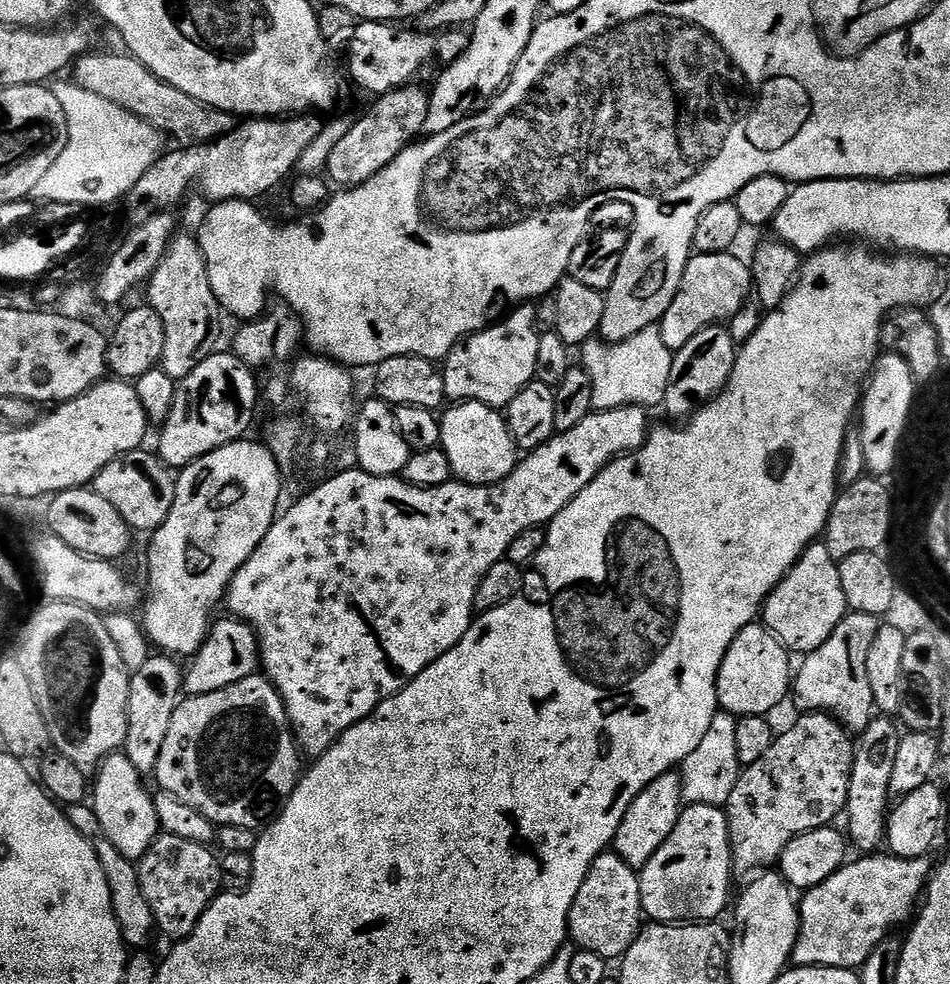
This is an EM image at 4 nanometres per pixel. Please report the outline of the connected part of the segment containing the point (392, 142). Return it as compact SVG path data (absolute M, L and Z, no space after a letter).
M410 83L393 92L377 95L373 99L372 109L361 120L357 119L350 134L346 134L346 138L334 146L328 159L326 176L337 189L356 188L374 178L374 174L390 166L390 162L394 162L394 158L398 158L398 154L402 154L402 150L423 133L429 93L416 87L415 83Z

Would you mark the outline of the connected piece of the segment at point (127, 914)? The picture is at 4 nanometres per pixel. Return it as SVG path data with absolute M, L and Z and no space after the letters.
M91 803L69 804L66 808L69 822L88 839L98 854L98 862L102 862L102 870L106 874L106 882L110 886L110 902L114 910L114 918L118 918L118 926L122 930L125 945L132 950L144 950L151 938L152 932L157 931L156 919L150 910L150 902L142 894L140 873L137 865L127 860L118 849L102 834L102 822L98 822L98 814L94 814Z

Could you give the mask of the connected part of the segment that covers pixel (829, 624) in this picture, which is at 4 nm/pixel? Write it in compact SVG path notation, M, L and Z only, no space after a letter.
M822 542L811 544L798 562L778 582L778 586L764 599L762 623L776 635L789 653L807 654L818 650L838 630L838 622L850 609L846 593L842 591L842 574L838 561Z

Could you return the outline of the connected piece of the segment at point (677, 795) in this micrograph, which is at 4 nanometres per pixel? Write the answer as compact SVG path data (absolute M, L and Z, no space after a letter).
M673 770L662 774L662 778L654 778L654 782L650 782L646 790L642 790L642 794L634 798L634 802L630 802L630 810L626 810L622 826L618 826L618 834L614 841L616 855L621 856L634 869L644 868L646 862L650 862L650 858L658 854L658 846L662 846L662 842L670 838L674 826L678 826L684 803L679 771Z

